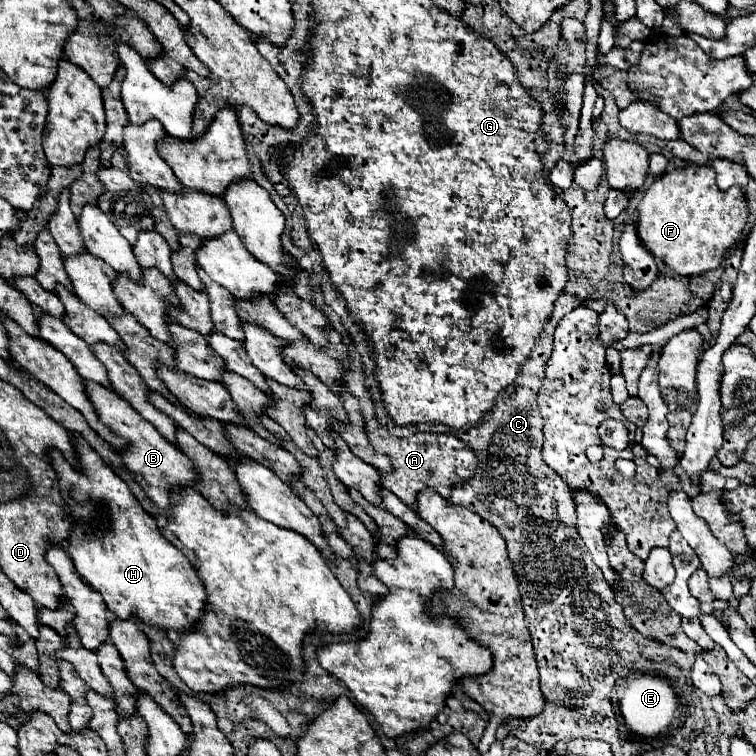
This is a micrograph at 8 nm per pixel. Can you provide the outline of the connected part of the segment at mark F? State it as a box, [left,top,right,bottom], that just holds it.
[636,166,748,278]

